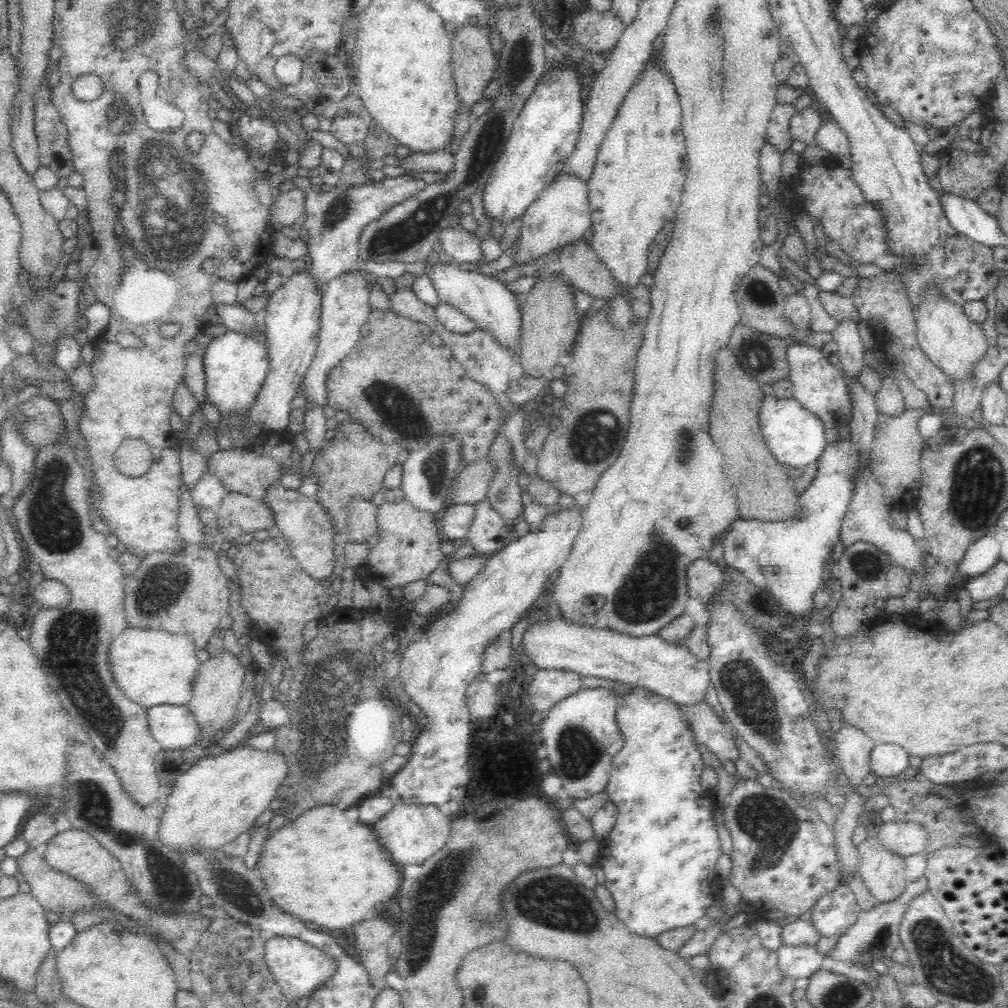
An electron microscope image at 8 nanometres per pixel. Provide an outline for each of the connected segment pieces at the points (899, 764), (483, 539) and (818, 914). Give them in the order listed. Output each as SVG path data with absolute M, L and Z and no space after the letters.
M876 744L871 754L871 771L878 777L896 777L909 768L910 757L902 746Z
M486 500L477 503L474 520L465 538L478 555L487 557L498 553L512 541L502 517Z
M839 886L836 894L822 898L813 907L813 915L808 918L818 927L821 936L841 936L856 922L860 911L851 888Z

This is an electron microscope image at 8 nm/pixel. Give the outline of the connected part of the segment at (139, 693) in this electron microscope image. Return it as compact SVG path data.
M128 626L111 644L111 671L126 696L142 706L187 705L192 698L193 684L201 665L194 642L193 634L172 634L158 628Z

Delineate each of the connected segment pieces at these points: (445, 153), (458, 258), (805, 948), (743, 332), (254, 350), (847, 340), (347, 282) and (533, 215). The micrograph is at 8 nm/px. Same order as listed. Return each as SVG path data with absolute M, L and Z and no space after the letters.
M452 148L438 150L413 151L400 160L402 167L414 171L436 172L443 175L455 169L456 157Z
M446 227L440 231L438 241L442 245L442 250L454 258L456 265L467 268L469 266L484 266L484 264L492 262L485 258L476 237L468 231Z
M782 943L779 948L779 965L781 970L790 976L795 976L803 983L822 966L822 960L826 957L816 944L802 944L794 946L793 944Z
M738 322L727 344L735 352L742 370L762 385L789 376L789 342Z
M264 310L262 313L254 315L255 326L250 331L244 332L227 329L224 334L220 334L215 340L212 340L208 349L206 349L204 355L206 398L213 400L221 412L226 409L248 407L253 400L252 398L254 398L254 394L256 394L256 390L260 388L264 376L266 376L269 364L267 351L268 337L266 337L268 330L266 319L264 318L266 313Z
M857 310L849 313L839 321L838 326L834 328L834 342L837 344L838 360L842 366L842 371L858 372L863 366L863 355L865 348L858 330L860 314Z
M346 274L338 276L320 292L320 315L318 315L319 332L318 345L314 360L306 371L303 383L299 386L299 395L304 398L305 410L314 410L330 404L328 394L328 377L332 376L332 370L340 364L352 351L360 340L359 329L367 322L371 312L369 306L370 286L359 276Z
M558 174L557 181L548 187L522 213L523 223L514 252L514 266L522 268L534 260L540 260L560 246L583 237L591 226L591 214L587 199L587 185L578 179Z

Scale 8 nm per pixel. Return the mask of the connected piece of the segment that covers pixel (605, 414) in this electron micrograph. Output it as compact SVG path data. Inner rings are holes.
M607 302L599 312L582 320L579 336L570 352L572 359L565 366L562 377L567 391L560 400L562 407L557 415L558 428L549 430L548 439L538 452L537 473L572 497L578 492L593 490L599 476L618 458L629 433L635 395L635 368L644 340L645 319L631 314L628 322L619 322L613 320L613 315L612 302Z

